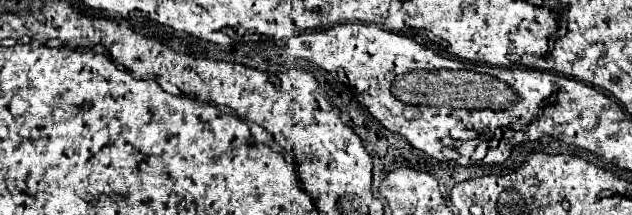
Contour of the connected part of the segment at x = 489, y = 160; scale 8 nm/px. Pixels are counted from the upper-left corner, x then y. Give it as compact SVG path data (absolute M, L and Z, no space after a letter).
M490 148L483 161L489 165L501 164L511 156L511 153L512 151L501 151L501 149L495 150L495 148Z

